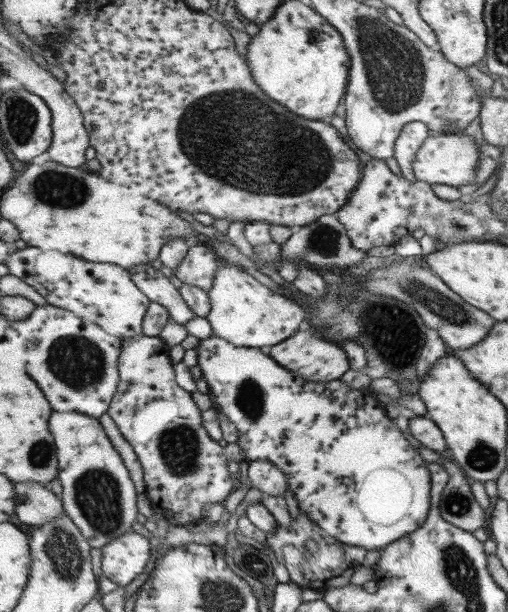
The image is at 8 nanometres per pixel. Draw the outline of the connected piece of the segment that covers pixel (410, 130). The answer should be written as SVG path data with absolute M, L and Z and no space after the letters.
M415 121L406 124L403 127L403 132L399 135L399 139L396 140L395 159L403 172L403 177L412 183L417 181L414 160L419 149L429 138L430 133L428 131L430 128L427 123Z

